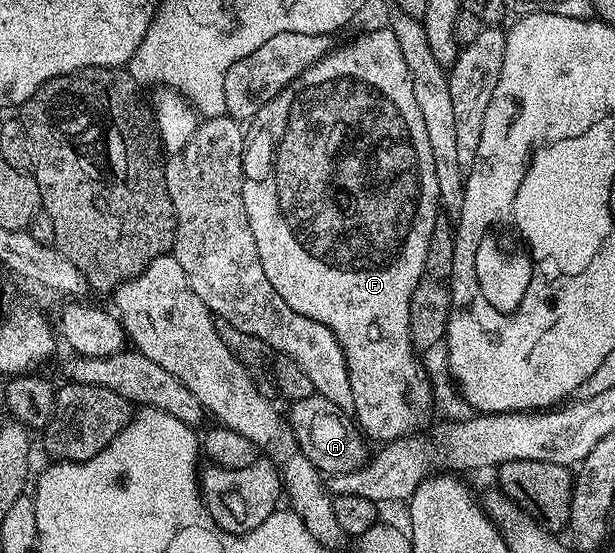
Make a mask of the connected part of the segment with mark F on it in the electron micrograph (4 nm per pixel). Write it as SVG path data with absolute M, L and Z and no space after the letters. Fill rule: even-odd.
M390 28L384 30L368 30L365 34L357 36L353 42L348 42L345 46L338 45L325 54L323 58L302 72L292 83L282 88L273 99L271 99L253 118L246 130L246 141L244 144L244 179L242 180L242 200L246 204L246 216L250 220L250 232L254 232L254 244L258 244L258 256L262 260L262 272L266 272L266 280L274 284L274 292L294 308L302 316L314 320L318 324L326 324L330 332L340 342L340 347L344 349L346 358L346 368L350 374L350 392L352 393L352 410L356 414L355 421L359 429L363 431L369 439L377 438L377 443L387 444L393 442L395 438L406 438L415 435L431 418L434 418L434 403L432 401L432 385L425 372L421 359L417 357L412 348L410 340L410 300L414 296L414 288L418 288L418 280L426 272L428 261L426 260L426 248L430 248L430 232L434 232L434 220L438 213L440 204L440 193L438 192L438 176L434 176L434 155L430 153L430 139L426 136L426 124L422 121L422 111L418 108L418 100L414 100L414 84L410 72L406 68L406 59L402 56L402 48L398 48L398 40Z

